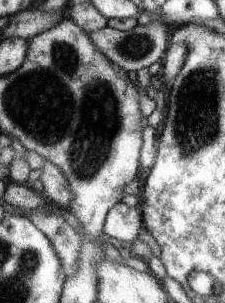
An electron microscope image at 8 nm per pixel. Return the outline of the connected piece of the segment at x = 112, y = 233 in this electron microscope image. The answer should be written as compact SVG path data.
M117 203L109 211L105 219L104 233L106 236L132 245L138 240L138 233L143 227L143 215L140 205L128 206Z

